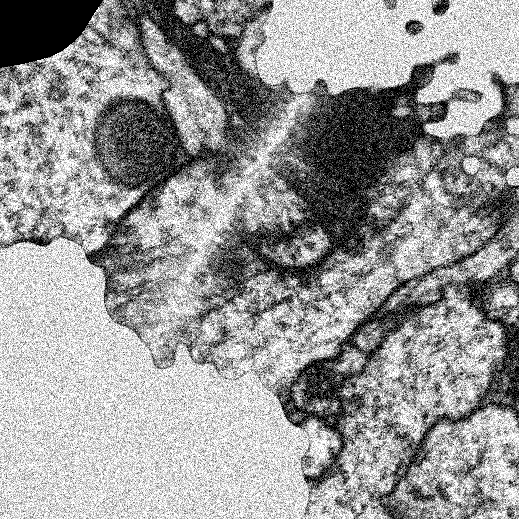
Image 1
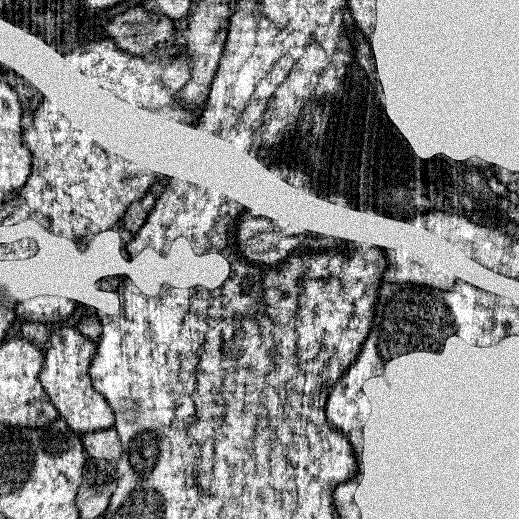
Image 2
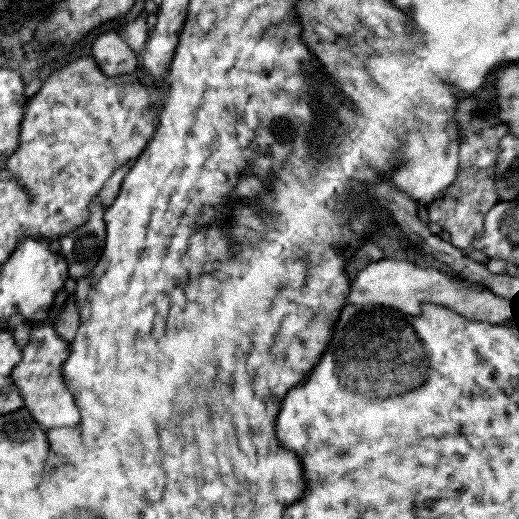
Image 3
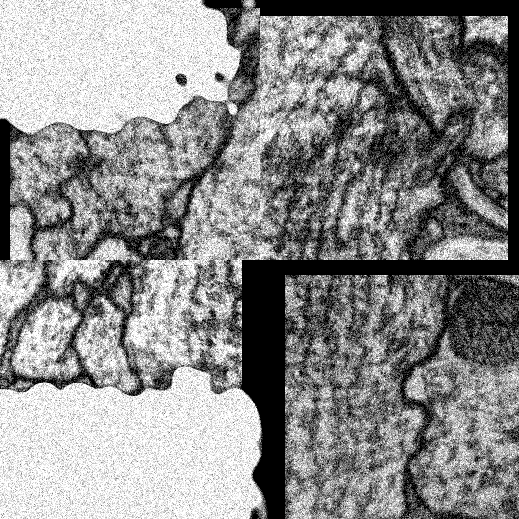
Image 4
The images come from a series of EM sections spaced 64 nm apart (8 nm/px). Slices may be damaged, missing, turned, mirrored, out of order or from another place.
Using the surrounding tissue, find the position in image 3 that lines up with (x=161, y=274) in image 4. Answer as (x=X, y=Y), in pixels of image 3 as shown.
(x=109, y=299)

